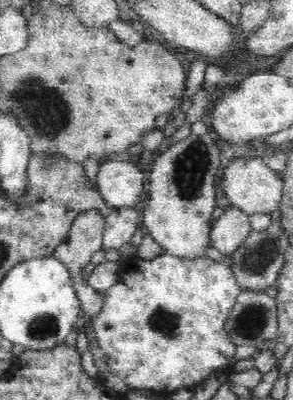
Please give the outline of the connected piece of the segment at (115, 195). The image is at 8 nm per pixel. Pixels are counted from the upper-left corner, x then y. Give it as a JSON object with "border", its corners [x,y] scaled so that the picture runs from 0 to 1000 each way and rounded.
{"border":[[[372,400],[334,420],[328,468],[386,523],[461,518],[488,478],[488,438],[468,400]]]}

